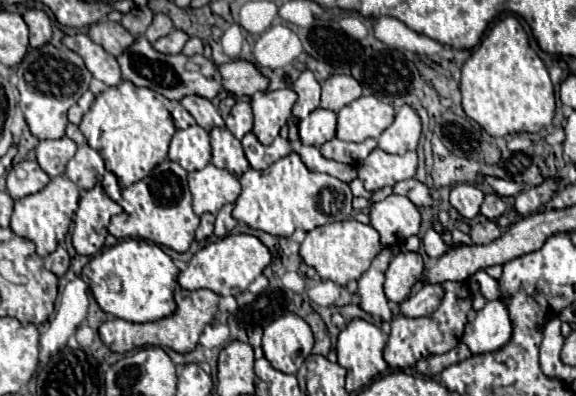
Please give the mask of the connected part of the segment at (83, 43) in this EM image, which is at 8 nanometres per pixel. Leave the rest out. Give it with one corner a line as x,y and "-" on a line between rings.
88,34
64,36
62,44
80,54
94,78
102,80
106,86
116,86
122,82
122,70
118,66
118,60
108,54
100,44
96,44

